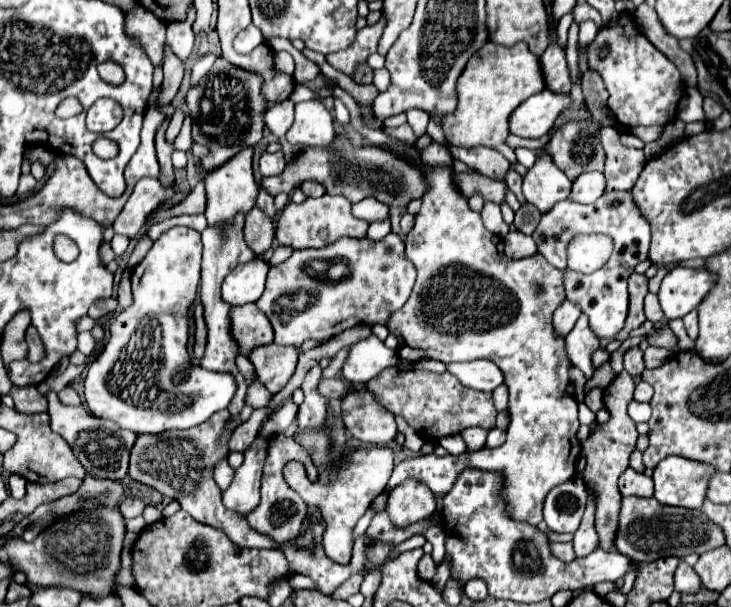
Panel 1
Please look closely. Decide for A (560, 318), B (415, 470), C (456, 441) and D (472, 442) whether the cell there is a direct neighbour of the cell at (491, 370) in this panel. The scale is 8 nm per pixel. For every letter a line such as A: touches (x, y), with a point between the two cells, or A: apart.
A: apart
B: touches (485, 358)
C: apart
D: apart

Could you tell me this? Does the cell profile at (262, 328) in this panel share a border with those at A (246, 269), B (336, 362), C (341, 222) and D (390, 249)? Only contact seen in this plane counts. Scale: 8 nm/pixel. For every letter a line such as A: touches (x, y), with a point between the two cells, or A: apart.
A: touches (243, 303)
B: apart
C: apart
D: touches (267, 318)

